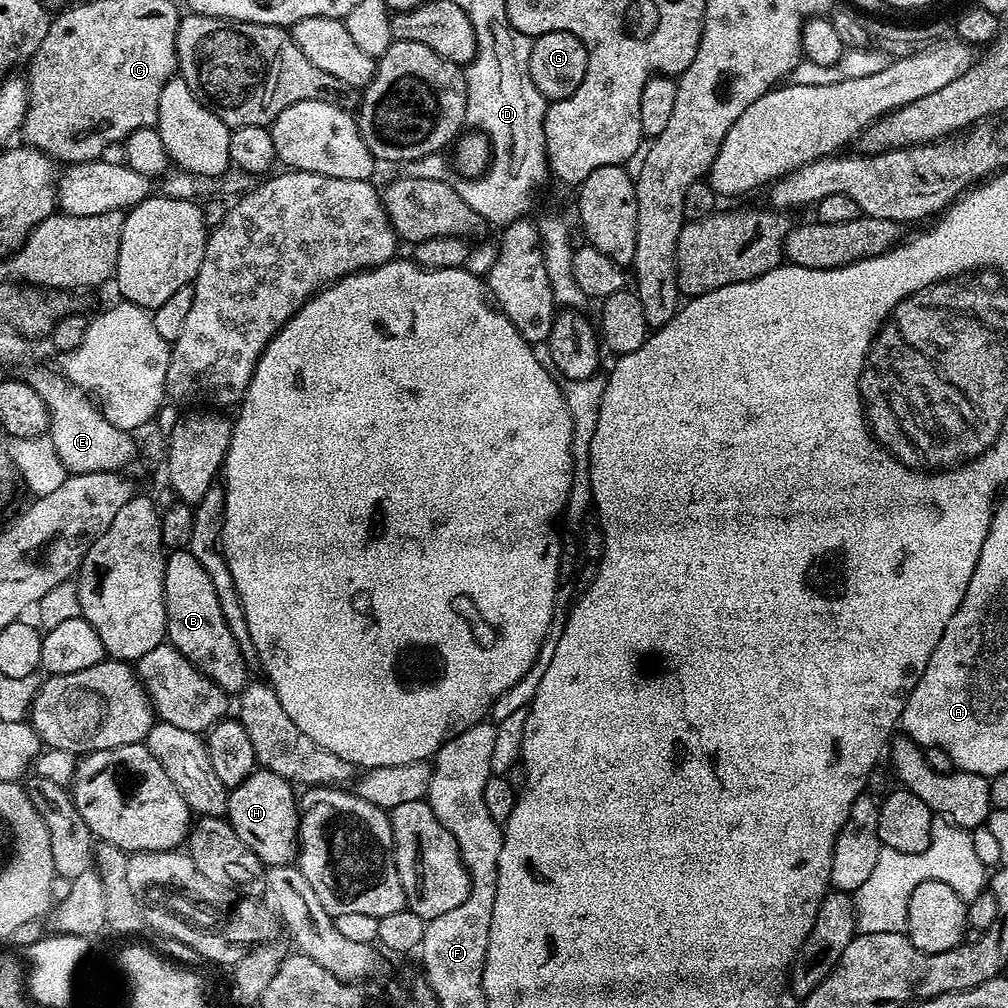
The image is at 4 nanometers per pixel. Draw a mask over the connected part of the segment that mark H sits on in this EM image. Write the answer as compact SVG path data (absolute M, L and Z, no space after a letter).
M257 767L246 778L246 782L229 791L226 819L238 838L242 838L242 842L246 842L246 846L250 846L254 854L258 854L265 866L288 866L297 859L300 809L298 792L291 780Z

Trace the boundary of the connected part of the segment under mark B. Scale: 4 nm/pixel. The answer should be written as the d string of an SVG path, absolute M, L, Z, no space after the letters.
M172 550L167 553L164 562L164 605L166 606L167 643L173 644L177 650L192 663L195 668L205 672L223 692L238 694L249 683L249 665L244 662L234 634L230 634L230 626L226 626L226 618L222 614L222 606L218 604L218 594L214 592L214 582L210 582L210 574L202 568L202 562L194 558L187 550Z

